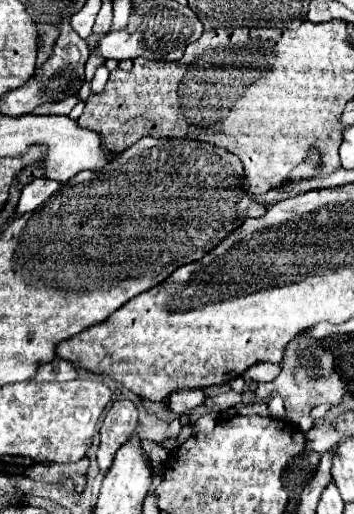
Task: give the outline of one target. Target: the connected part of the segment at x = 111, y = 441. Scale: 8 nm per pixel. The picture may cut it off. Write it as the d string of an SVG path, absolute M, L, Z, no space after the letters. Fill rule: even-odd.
M116 401L110 407L100 429L100 449L98 449L100 471L110 469L114 453L128 441L136 423L138 423L138 409L132 401Z

